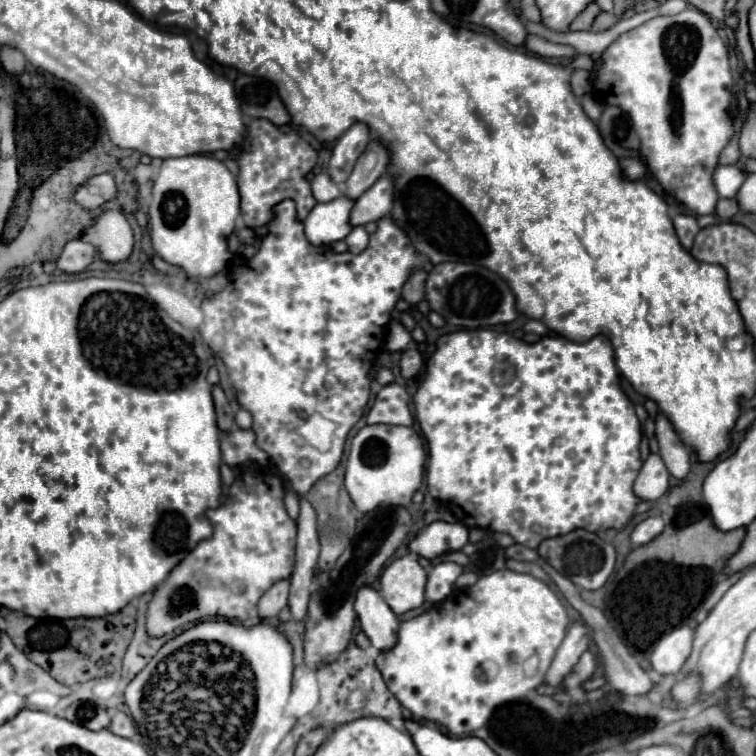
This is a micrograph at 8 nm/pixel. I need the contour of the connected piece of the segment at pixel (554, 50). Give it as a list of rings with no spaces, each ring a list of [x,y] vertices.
[[[541,39],[541,47],[539,47],[539,55],[541,57],[573,57],[577,55],[577,51],[569,45],[559,45],[559,43],[551,43],[547,39]]]

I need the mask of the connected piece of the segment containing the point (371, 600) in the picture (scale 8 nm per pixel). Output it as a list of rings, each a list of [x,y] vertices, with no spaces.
[[[361,587],[361,591],[357,591],[355,611],[371,645],[379,653],[391,651],[397,643],[399,621],[391,607],[379,597],[379,593],[371,587]]]

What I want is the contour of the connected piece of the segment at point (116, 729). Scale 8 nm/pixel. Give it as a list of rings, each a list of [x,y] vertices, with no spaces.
[[[119,711],[119,713],[113,715],[113,721],[111,721],[111,725],[109,725],[109,731],[113,731],[113,733],[119,735],[119,737],[127,737],[127,739],[131,739],[131,737],[135,735],[137,727],[135,727],[135,721],[133,721],[131,715]]]

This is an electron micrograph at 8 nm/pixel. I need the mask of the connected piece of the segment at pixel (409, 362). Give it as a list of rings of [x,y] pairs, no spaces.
[[[405,349],[403,351],[403,357],[401,357],[401,375],[405,379],[411,379],[419,373],[419,369],[423,367],[423,357],[417,349]]]

